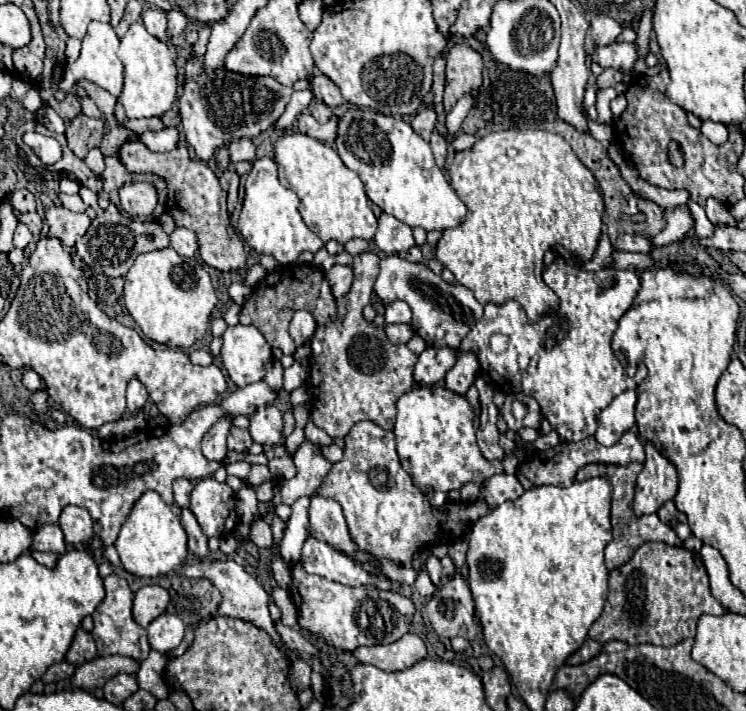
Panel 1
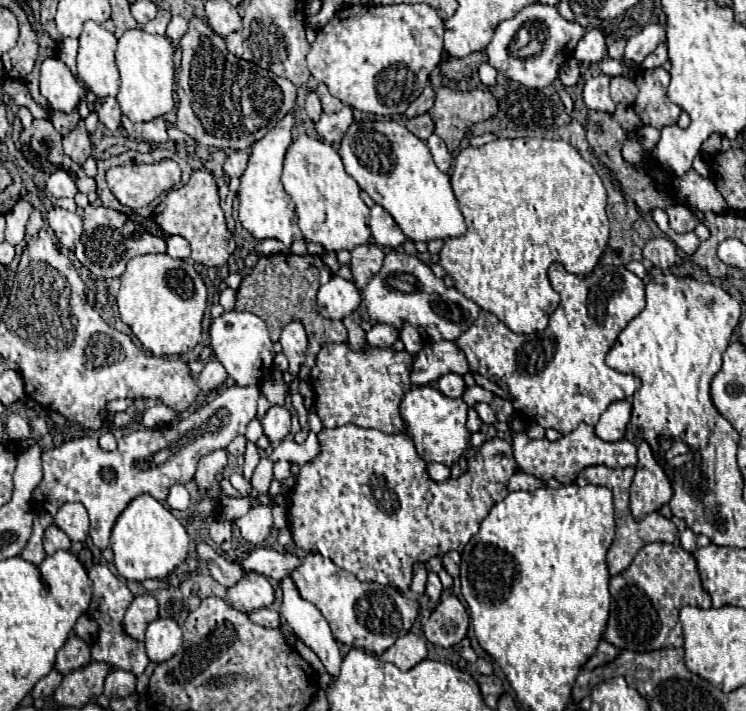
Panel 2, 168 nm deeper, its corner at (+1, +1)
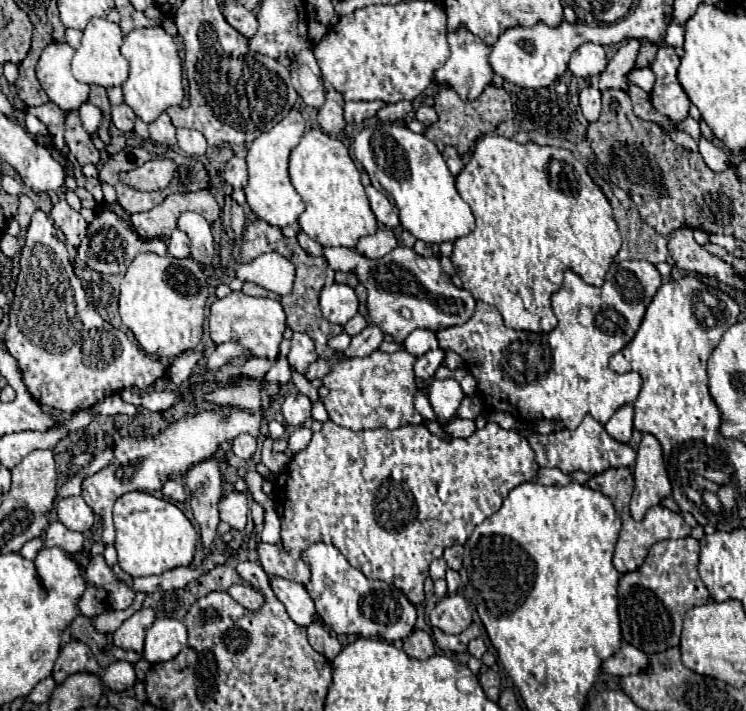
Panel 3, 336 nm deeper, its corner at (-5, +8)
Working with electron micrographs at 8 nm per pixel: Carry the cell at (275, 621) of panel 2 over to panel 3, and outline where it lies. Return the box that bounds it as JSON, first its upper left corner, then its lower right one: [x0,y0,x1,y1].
[228,584,264,610]

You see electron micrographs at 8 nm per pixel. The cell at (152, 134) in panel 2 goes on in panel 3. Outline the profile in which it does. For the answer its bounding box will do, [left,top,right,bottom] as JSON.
[148,112,176,146]

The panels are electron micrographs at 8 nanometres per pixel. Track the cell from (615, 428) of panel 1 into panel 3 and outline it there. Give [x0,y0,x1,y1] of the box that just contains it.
[606,404,634,444]

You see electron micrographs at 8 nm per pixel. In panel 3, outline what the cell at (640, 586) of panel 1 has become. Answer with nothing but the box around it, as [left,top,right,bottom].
[618,536,710,654]

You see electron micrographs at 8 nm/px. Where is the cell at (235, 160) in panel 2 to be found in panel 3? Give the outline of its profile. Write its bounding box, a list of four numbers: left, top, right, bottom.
[224,158,248,188]

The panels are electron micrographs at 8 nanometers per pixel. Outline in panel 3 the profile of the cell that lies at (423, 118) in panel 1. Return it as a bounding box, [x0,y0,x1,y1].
[414,106,438,126]

